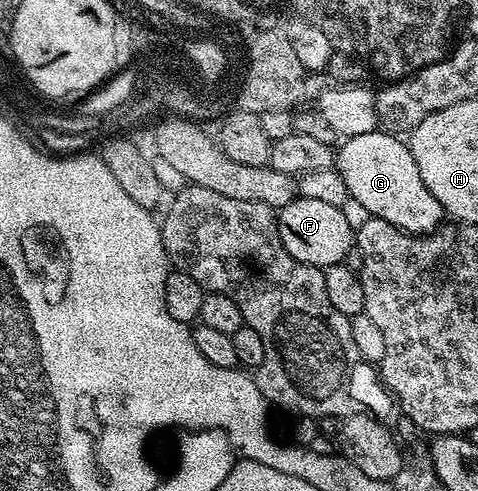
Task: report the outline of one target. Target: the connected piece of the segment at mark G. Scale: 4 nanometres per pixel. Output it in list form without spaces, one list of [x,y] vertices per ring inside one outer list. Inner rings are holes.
[[[376,130],[346,139],[335,154],[335,168],[343,176],[350,197],[360,202],[372,217],[387,220],[410,234],[432,233],[442,223],[445,213],[441,205],[423,184],[419,176],[418,165],[411,156],[408,145],[394,133]]]

